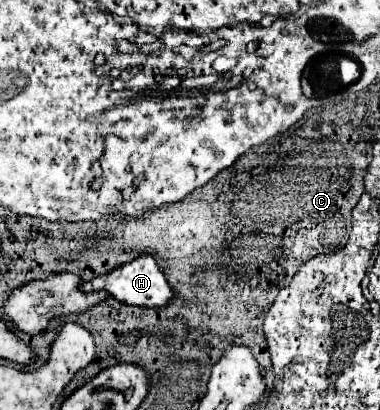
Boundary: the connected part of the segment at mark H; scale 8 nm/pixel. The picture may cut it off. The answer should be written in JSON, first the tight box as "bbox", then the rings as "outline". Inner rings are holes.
{"bbox":[81,254,173,308],"outline":[[[143,254],[139,256],[137,260],[109,272],[109,274],[103,274],[103,276],[97,276],[93,278],[91,282],[83,282],[81,288],[85,292],[99,292],[99,290],[105,290],[109,292],[115,300],[123,302],[123,304],[129,304],[129,306],[141,306],[141,308],[165,308],[171,300],[173,300],[173,290],[167,282],[167,278],[163,276],[163,272],[159,270],[157,262],[153,260],[153,256],[149,254]]]}

